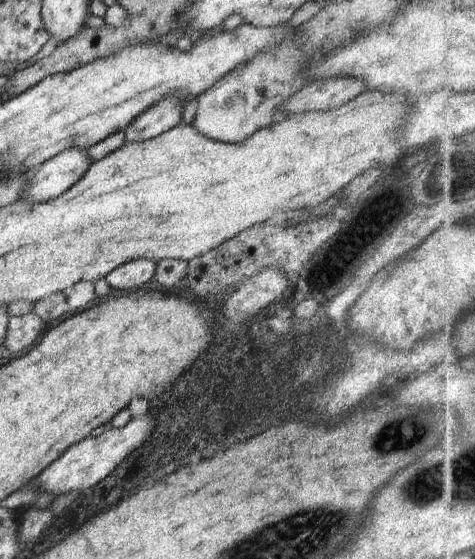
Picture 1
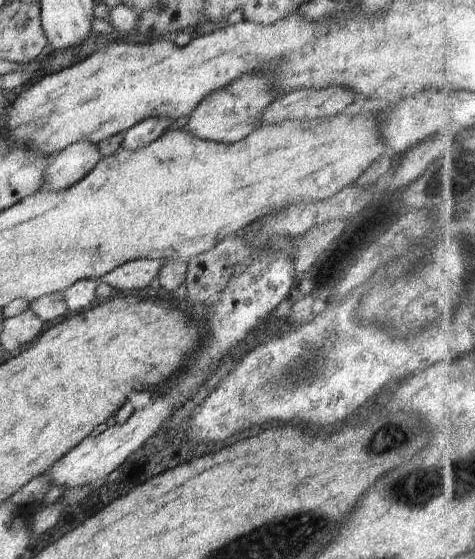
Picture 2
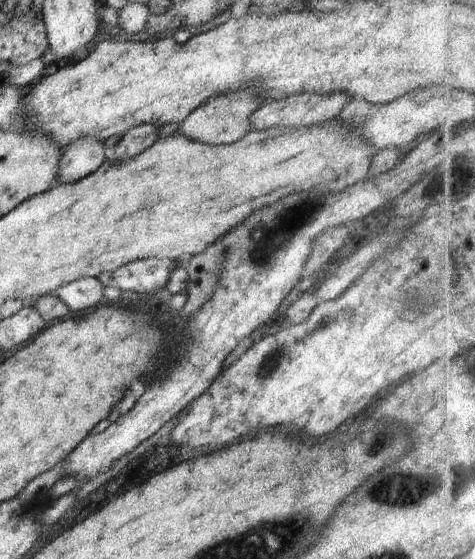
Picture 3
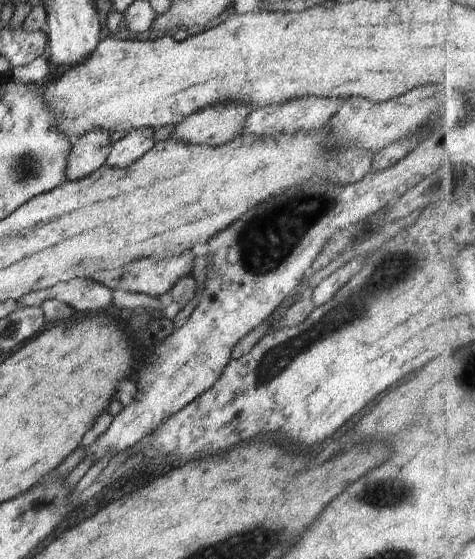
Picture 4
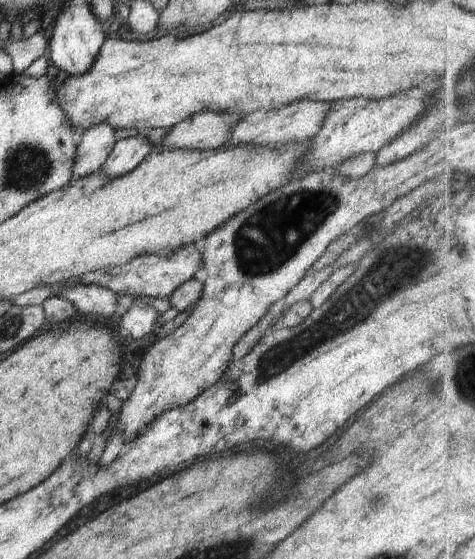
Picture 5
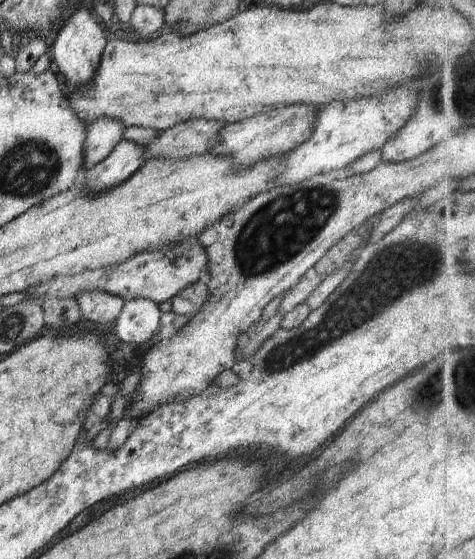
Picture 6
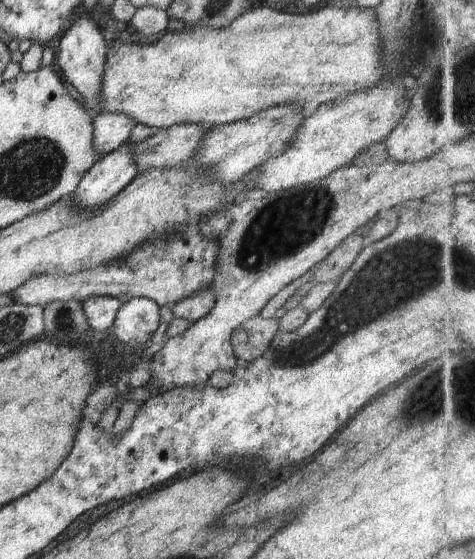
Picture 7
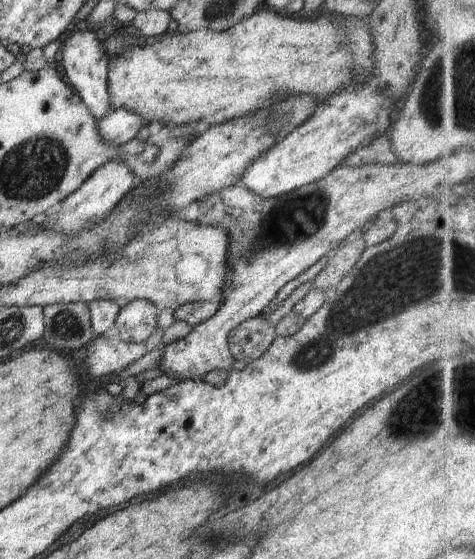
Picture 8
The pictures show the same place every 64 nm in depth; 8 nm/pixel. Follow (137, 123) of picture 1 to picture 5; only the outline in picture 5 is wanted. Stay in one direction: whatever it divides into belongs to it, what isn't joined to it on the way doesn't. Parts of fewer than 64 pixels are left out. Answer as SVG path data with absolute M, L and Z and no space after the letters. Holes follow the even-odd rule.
M144 133L117 140L99 172L110 180L124 176L132 172L150 154L152 147L153 144Z

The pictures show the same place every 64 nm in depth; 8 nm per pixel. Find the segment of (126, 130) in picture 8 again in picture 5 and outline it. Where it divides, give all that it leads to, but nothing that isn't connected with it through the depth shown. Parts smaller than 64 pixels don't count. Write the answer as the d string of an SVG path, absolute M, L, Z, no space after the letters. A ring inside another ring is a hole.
M106 122L79 134L72 178L84 178L99 171L116 141L116 130Z

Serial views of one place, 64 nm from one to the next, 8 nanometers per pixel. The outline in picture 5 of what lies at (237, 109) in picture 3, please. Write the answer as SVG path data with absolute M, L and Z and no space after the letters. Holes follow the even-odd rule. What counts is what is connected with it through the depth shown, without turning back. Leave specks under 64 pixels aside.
M204 110L169 128L162 143L178 150L217 150L229 142L230 132L240 119L238 114Z

